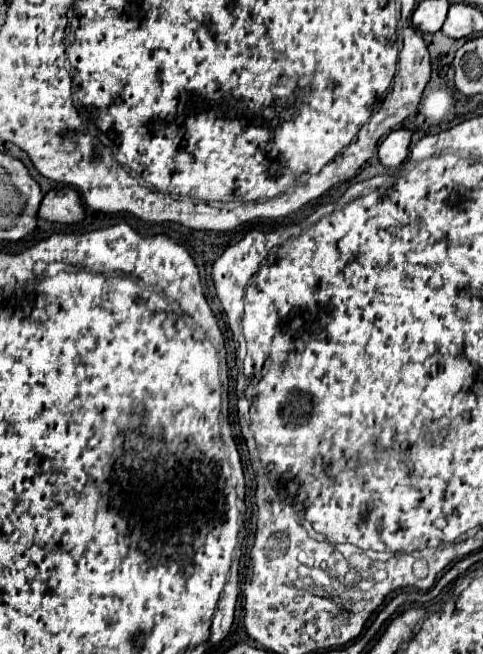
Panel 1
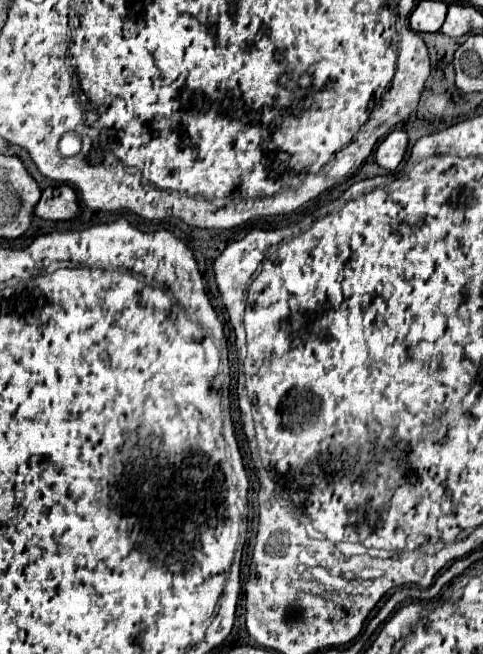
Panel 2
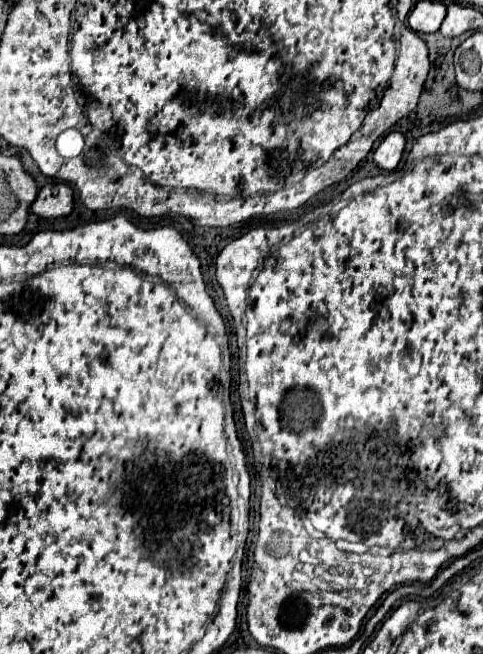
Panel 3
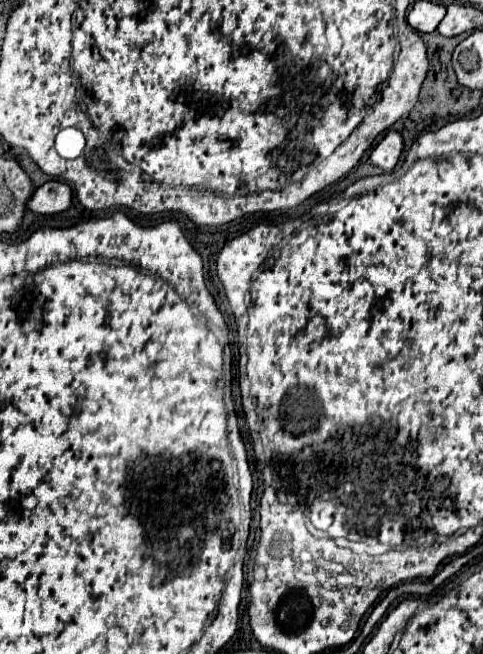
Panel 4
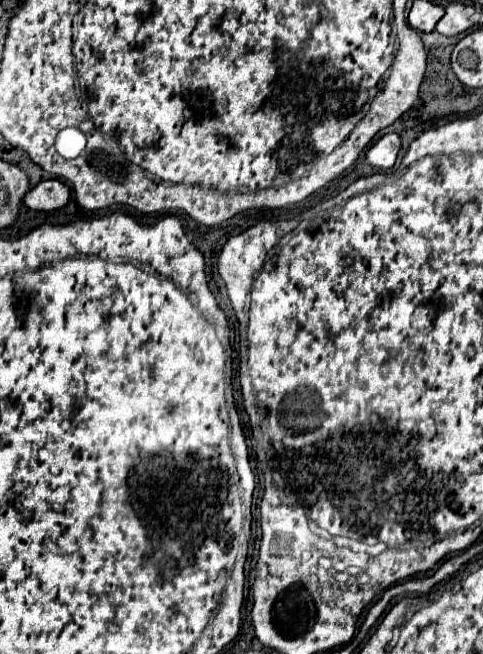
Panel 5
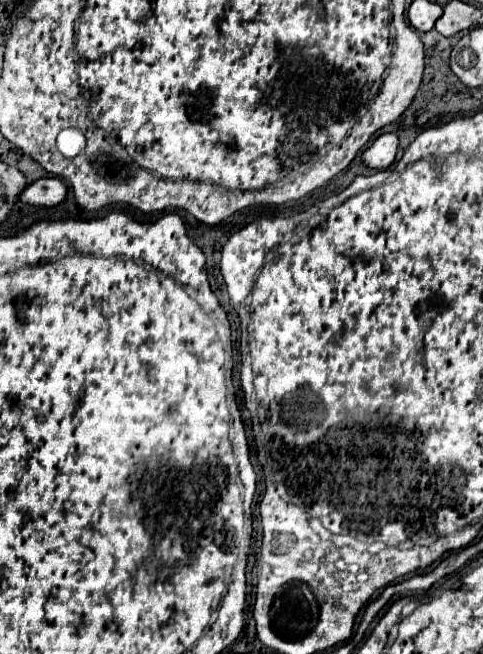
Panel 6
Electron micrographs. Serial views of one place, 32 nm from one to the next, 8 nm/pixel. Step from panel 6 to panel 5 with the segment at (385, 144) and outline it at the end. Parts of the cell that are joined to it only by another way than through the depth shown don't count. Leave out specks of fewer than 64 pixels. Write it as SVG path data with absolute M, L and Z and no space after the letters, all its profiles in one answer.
M390 132L386 136L382 136L368 152L366 158L372 166L382 168L382 170L390 170L396 164L400 152L400 136L396 132Z

